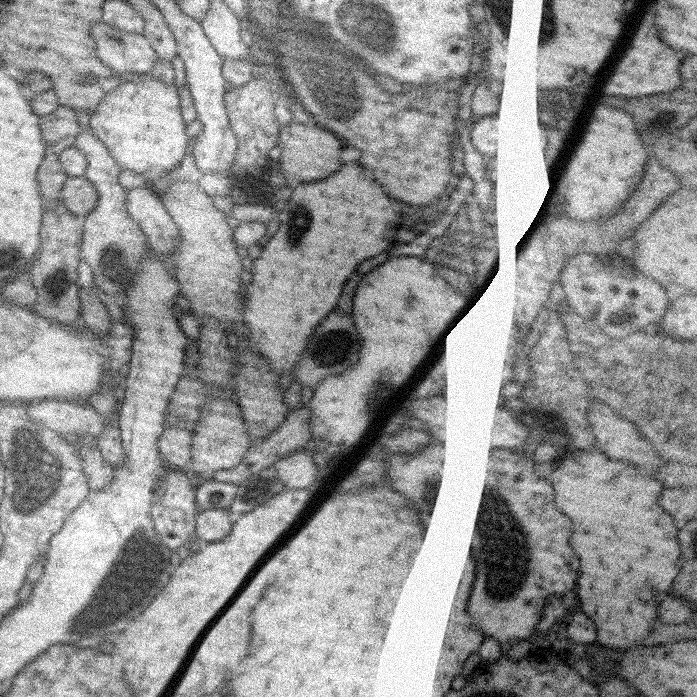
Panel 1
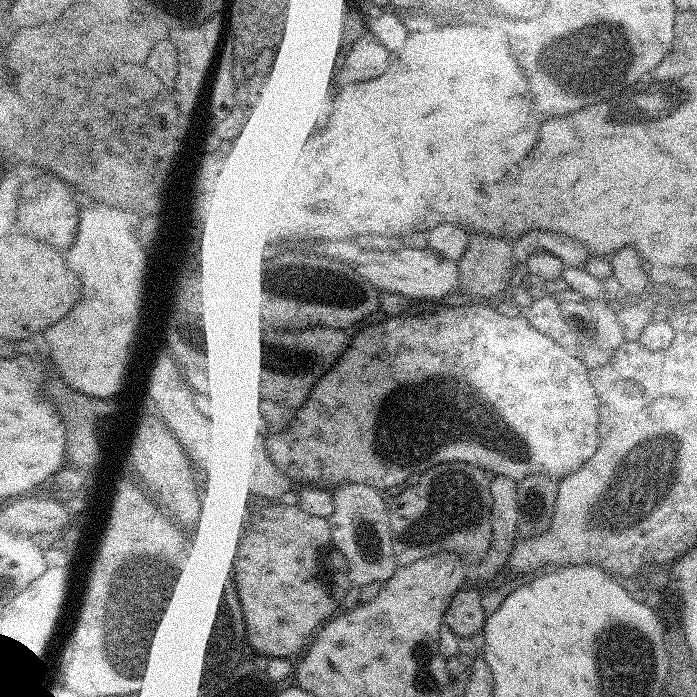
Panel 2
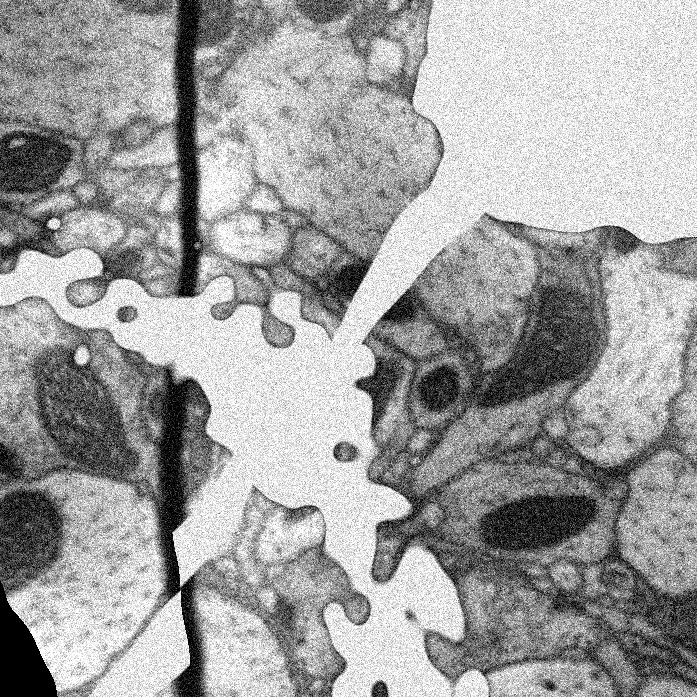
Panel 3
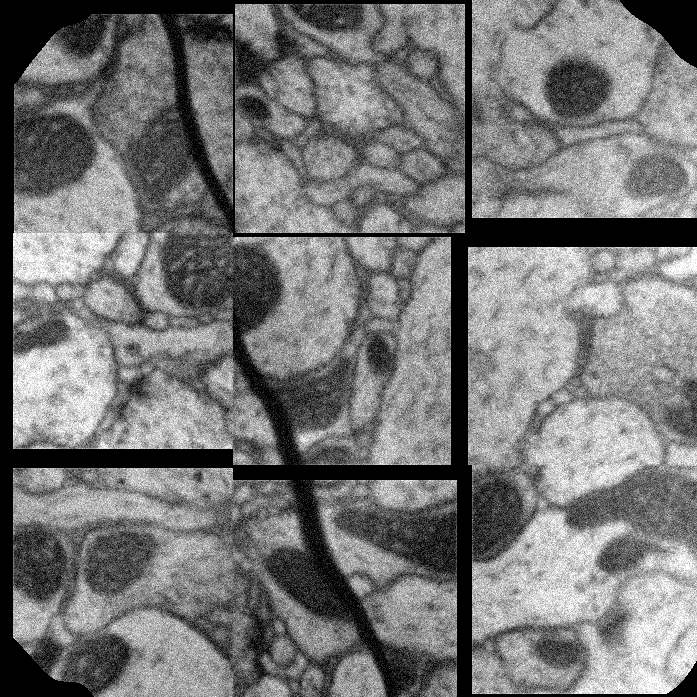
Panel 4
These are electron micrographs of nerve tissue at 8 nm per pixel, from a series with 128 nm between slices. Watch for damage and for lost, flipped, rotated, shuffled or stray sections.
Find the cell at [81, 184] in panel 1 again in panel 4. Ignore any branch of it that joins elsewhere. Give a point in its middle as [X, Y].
[106, 296]

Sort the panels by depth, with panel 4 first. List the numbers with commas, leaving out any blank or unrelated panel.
4, 3, 2, 1

